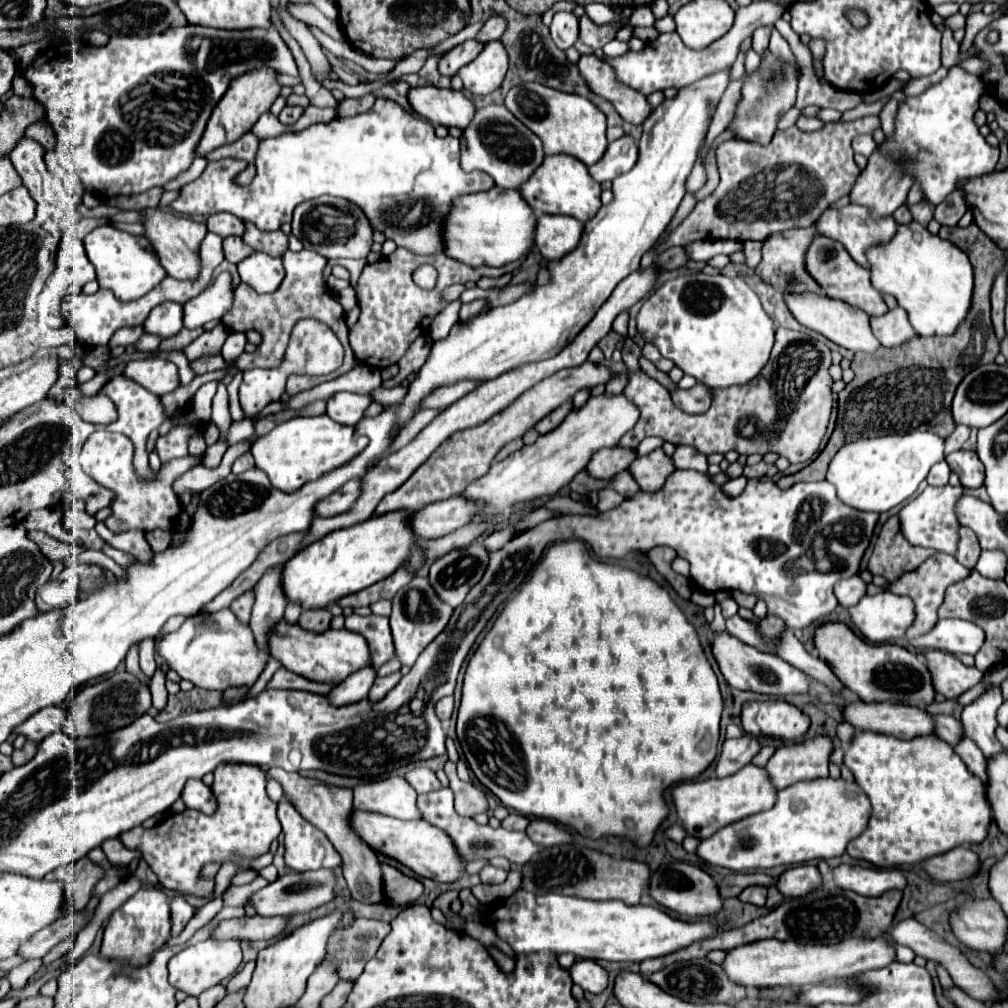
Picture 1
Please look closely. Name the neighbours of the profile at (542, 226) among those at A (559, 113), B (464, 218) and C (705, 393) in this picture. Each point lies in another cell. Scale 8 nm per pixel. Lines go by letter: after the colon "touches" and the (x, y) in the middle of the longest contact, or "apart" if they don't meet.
A: apart
B: touches (534, 232)
C: apart

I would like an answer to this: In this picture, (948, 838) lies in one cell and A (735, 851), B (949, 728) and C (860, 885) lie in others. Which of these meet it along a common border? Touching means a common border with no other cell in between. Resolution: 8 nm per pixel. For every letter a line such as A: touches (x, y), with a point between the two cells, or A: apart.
A: touches (869, 817)
B: touches (945, 741)
C: touches (888, 867)

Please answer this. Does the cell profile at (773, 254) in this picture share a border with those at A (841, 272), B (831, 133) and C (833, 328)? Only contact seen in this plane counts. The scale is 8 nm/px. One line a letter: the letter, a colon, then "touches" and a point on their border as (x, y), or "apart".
A: touches (807, 268)
B: touches (788, 230)
C: touches (805, 292)

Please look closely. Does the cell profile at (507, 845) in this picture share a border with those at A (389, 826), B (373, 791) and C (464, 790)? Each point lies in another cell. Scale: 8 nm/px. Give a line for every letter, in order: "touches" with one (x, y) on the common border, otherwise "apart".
A: touches (448, 835)
B: touches (417, 807)
C: touches (454, 805)

